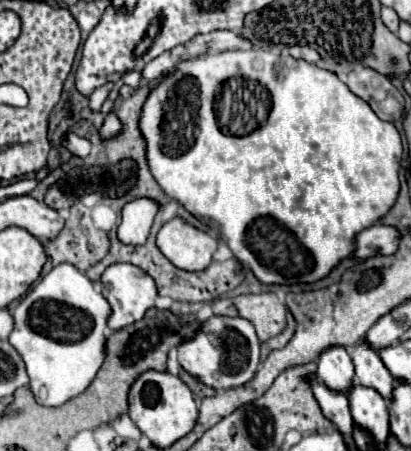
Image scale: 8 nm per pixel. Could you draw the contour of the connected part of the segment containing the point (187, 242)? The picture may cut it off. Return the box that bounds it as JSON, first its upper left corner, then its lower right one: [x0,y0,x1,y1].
[156,216,218,272]

